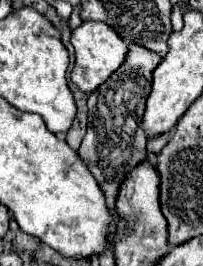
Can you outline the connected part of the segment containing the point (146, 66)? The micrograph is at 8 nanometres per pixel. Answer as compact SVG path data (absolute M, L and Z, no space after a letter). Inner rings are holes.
M129 44L125 62L109 76L107 82L103 82L95 92L89 94L87 134L79 148L79 156L97 178L109 206L115 206L125 176L137 164L147 160L147 150L145 150L147 138L141 126L141 116L145 112L145 100L151 92L151 76L159 62L161 62L159 54L141 48L137 44ZM125 72L133 72L135 76L125 76Z

